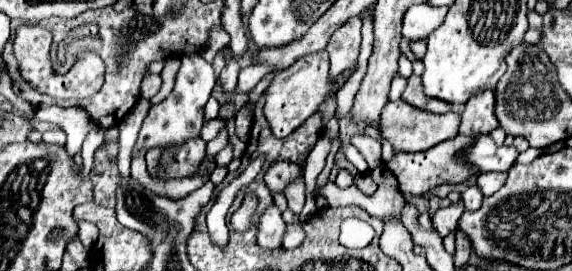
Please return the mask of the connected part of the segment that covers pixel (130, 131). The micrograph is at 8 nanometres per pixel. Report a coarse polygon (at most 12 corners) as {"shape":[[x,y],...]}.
{"shape":[[141,98],[119,124],[119,174],[129,178],[129,164],[149,100]]}

